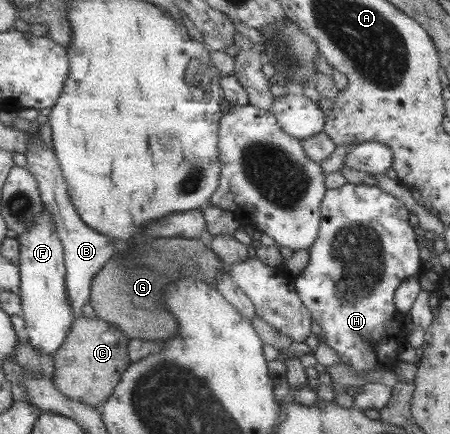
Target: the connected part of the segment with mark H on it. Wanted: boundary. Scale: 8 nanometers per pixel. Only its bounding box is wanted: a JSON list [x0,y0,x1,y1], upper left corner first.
[295,183,420,373]

